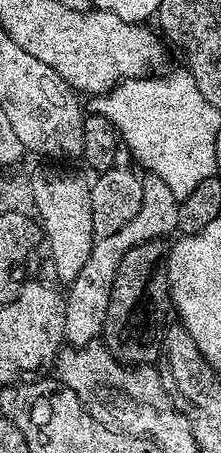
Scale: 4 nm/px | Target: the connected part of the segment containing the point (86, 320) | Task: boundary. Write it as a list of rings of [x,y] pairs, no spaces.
[[[148,174],[143,177],[142,210],[134,216],[118,234],[110,234],[110,238],[96,240],[81,272],[67,285],[64,313],[66,326],[64,334],[67,343],[72,346],[91,344],[104,331],[104,319],[110,306],[110,290],[114,286],[116,271],[125,256],[133,248],[139,248],[150,240],[160,240],[175,233],[178,229],[178,210],[180,201],[174,198],[170,186],[162,182],[157,176]]]

